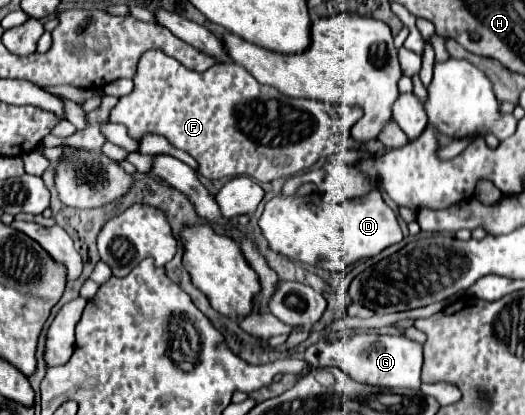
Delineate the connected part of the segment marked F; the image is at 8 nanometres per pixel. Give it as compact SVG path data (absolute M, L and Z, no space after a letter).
M149 50L143 54L135 78L135 90L119 98L117 106L109 110L109 122L123 124L131 138L137 140L145 134L159 134L167 138L171 146L189 152L199 164L197 172L209 180L227 176L233 178L247 172L247 176L257 182L271 182L305 172L319 158L351 148L351 126L361 118L359 108L351 108L351 112L345 110L343 118L323 102L289 98L271 86L259 84L243 66L235 62L215 64L205 72L193 72L161 50Z

